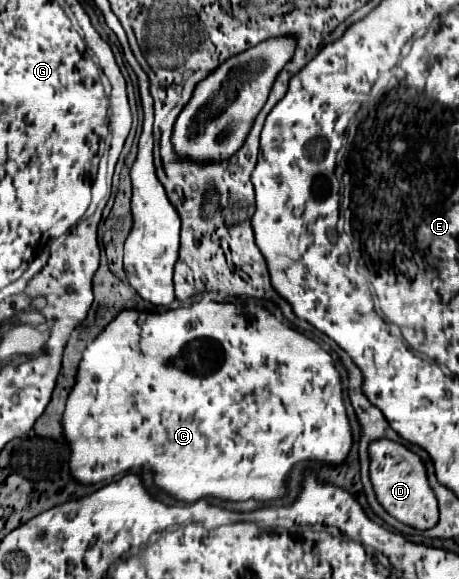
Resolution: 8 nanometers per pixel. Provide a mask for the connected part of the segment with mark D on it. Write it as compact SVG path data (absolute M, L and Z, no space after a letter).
M379 438L369 444L369 474L373 482L373 490L377 494L379 504L399 522L417 528L417 530L429 530L437 526L439 522L439 510L437 510L437 498L427 482L427 472L417 454L407 450L403 444Z

